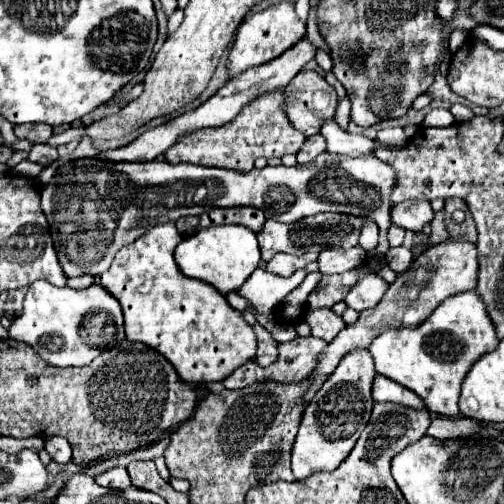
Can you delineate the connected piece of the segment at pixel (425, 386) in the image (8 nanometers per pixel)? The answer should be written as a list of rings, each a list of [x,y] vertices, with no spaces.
[[[470,289],[442,301],[442,305],[414,329],[404,327],[384,331],[372,341],[370,353],[376,371],[420,395],[428,411],[456,417],[460,415],[458,395],[464,375],[480,355],[496,349],[496,345],[498,337],[492,319],[488,317],[488,309],[484,301],[480,301],[476,289]]]

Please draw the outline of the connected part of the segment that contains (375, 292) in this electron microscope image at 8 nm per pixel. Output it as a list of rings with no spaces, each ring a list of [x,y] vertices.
[[[364,273],[360,275],[360,279],[352,285],[352,289],[346,295],[346,305],[356,309],[356,311],[364,311],[370,307],[376,307],[378,301],[382,299],[382,295],[386,293],[388,283],[384,279],[380,279],[374,273]]]

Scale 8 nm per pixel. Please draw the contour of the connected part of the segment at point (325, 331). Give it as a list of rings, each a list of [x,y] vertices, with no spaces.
[[[306,309],[300,321],[304,321],[310,327],[314,337],[320,337],[324,341],[332,341],[340,333],[340,329],[346,327],[342,317],[338,317],[330,309]]]

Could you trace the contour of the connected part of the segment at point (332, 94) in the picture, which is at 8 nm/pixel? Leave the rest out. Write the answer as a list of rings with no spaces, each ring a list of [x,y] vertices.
[[[302,69],[284,89],[284,113],[290,123],[306,137],[316,135],[320,125],[334,117],[338,99],[336,91],[316,71]]]

